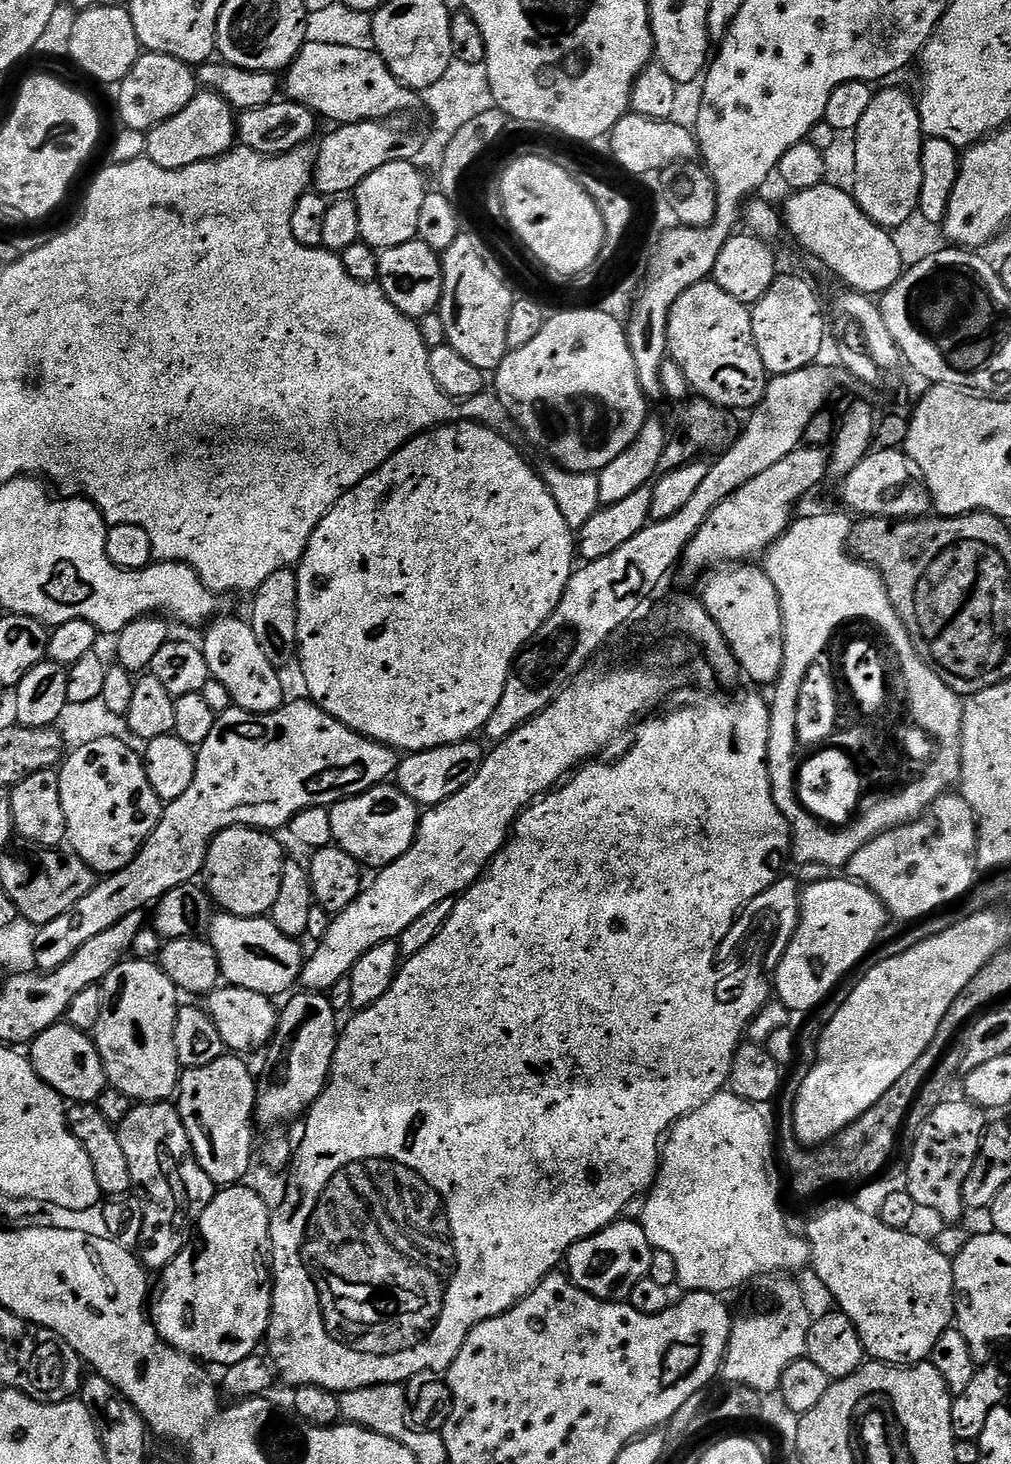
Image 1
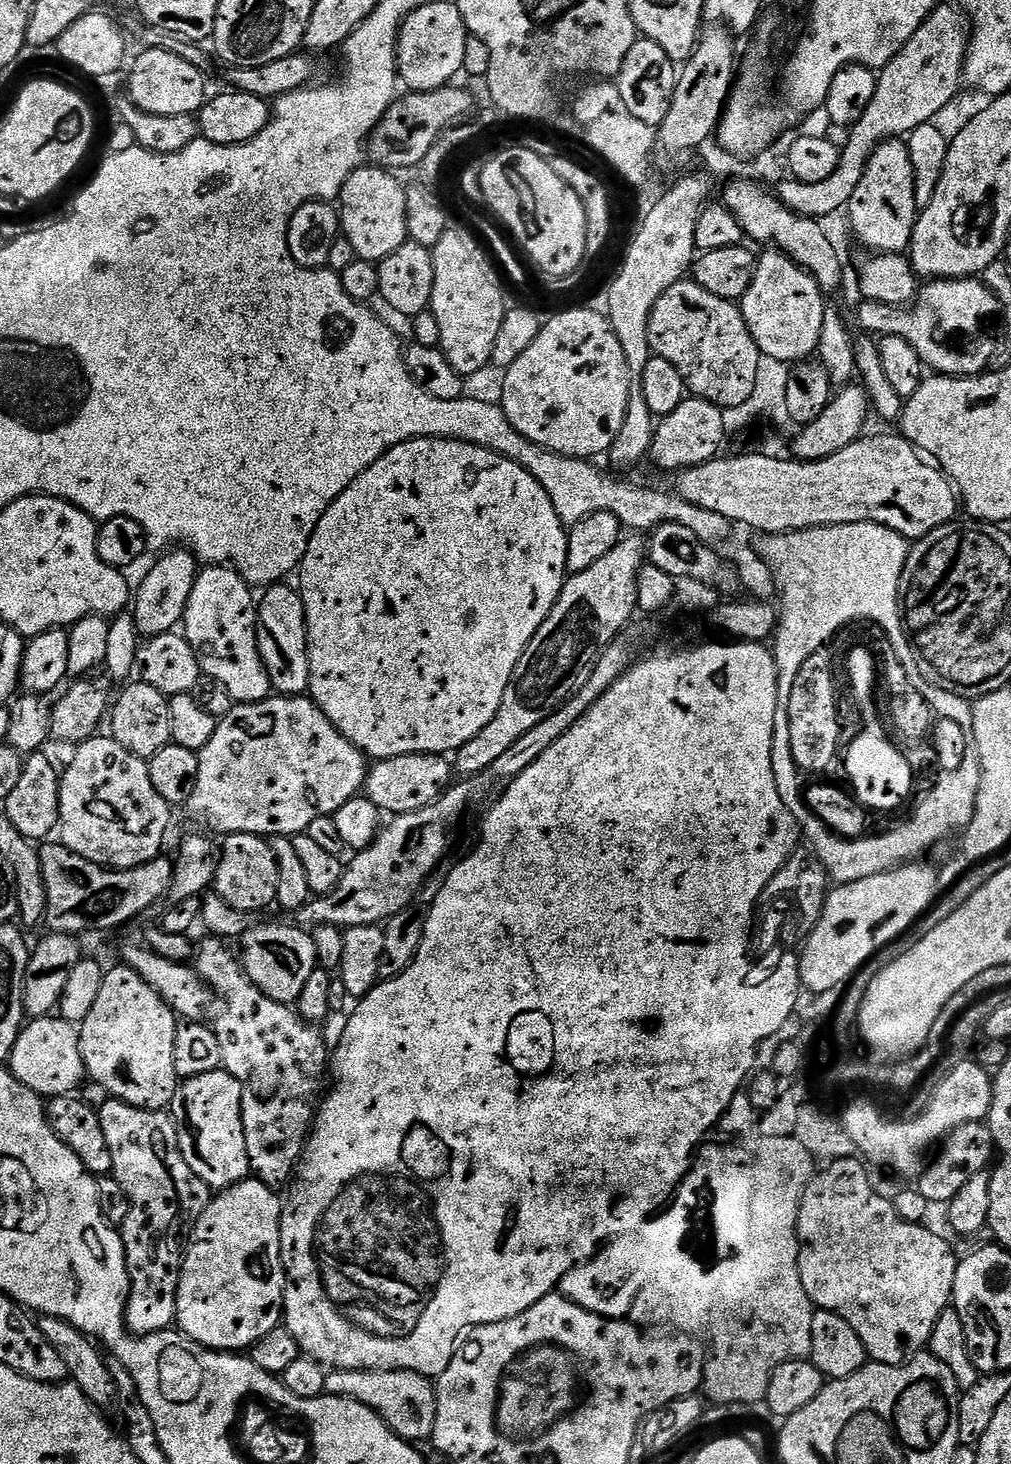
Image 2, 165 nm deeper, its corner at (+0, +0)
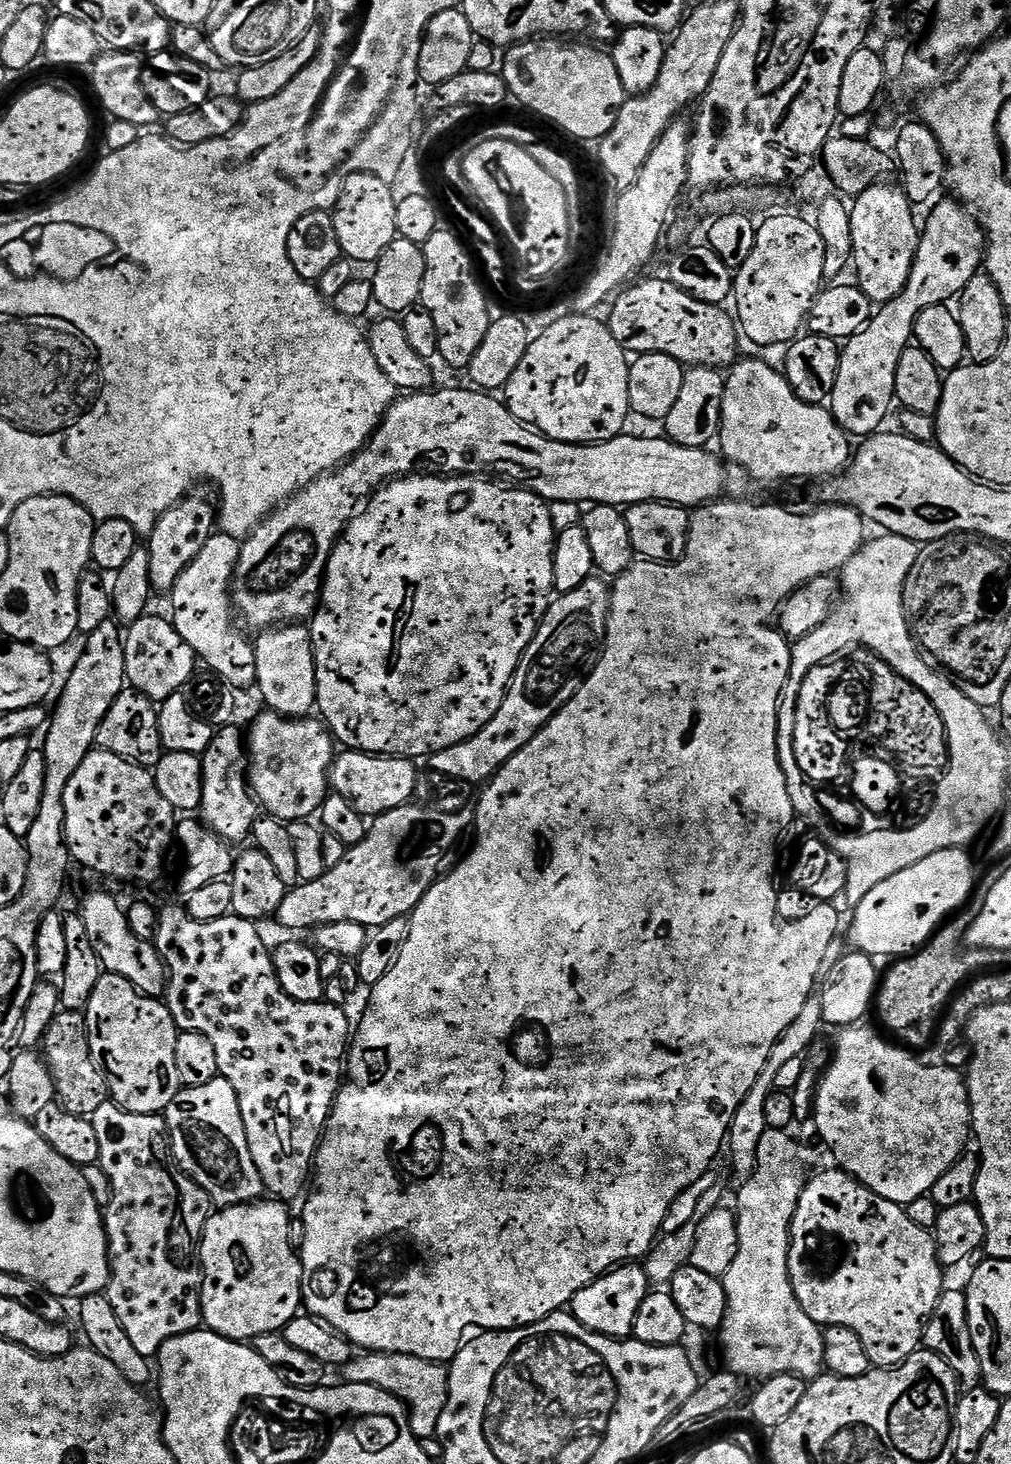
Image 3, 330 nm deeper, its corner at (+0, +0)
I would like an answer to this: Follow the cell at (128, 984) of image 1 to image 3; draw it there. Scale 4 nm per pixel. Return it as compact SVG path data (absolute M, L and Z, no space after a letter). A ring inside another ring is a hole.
M104 972L98 978L98 986L94 986L94 994L90 994L86 1015L90 1054L106 1078L109 1097L125 1112L147 1116L167 1113L170 1102L174 1102L182 1087L178 1078L178 1066L174 1062L174 1042L178 1029L167 1003L155 996L144 996L118 974Z

